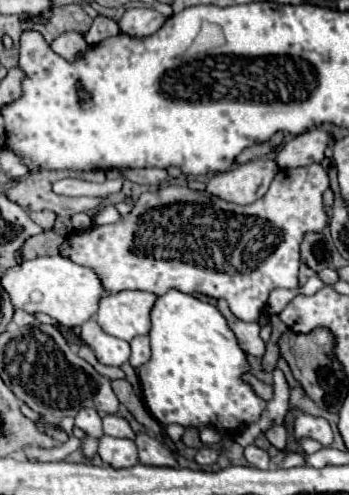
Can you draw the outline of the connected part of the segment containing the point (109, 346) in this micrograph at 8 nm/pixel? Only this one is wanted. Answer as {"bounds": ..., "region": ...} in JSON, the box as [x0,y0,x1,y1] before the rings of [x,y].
{"bounds":[82,320,130,366],"region":[[[96,320],[82,324],[82,340],[94,350],[96,358],[104,366],[122,366],[130,358],[130,344],[106,334]]]}

